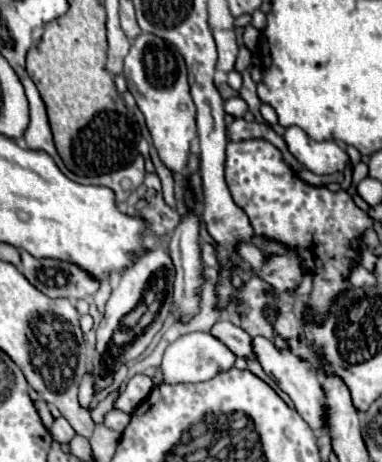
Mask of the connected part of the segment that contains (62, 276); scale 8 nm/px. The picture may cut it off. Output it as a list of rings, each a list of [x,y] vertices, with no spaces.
[[[21,251],[21,261],[21,273],[47,297],[85,299],[99,289],[99,279],[75,263],[59,259],[37,259],[27,251]]]

